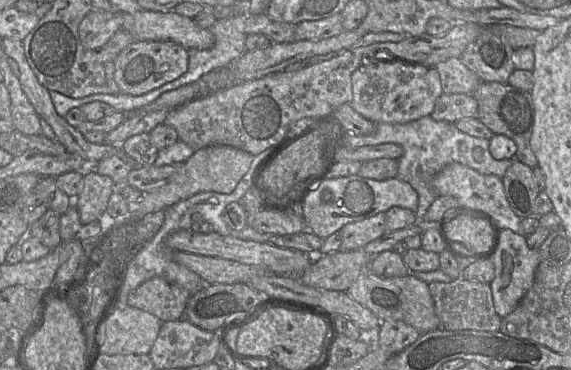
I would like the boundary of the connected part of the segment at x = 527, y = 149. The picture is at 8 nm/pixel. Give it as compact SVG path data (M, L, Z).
M481 82L472 96L478 104L477 118L494 134L502 134L517 145L515 158L532 169L538 160L531 147L535 113L531 92L514 87L509 83Z

